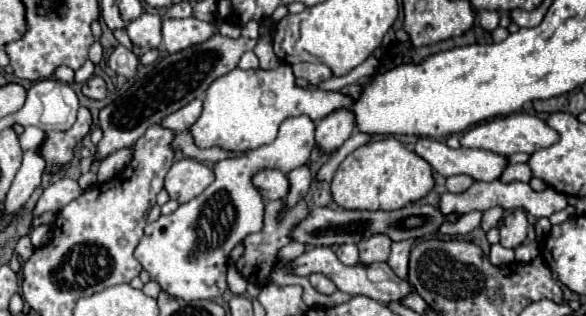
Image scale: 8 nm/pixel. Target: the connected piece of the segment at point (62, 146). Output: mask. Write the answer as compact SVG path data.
M80 108L78 120L66 132L50 132L42 144L44 156L48 156L48 170L56 170L72 160L74 146L90 132L92 116L86 108Z

